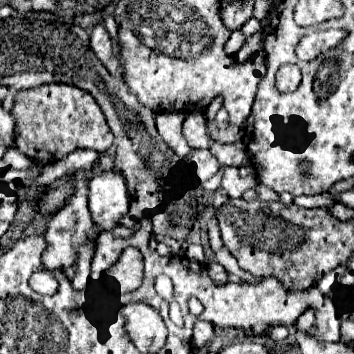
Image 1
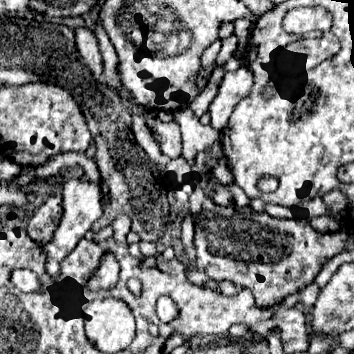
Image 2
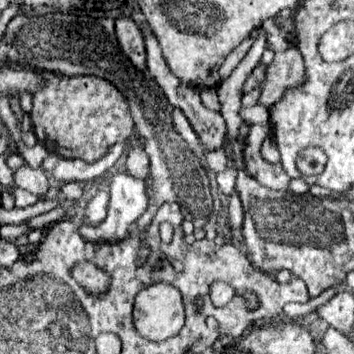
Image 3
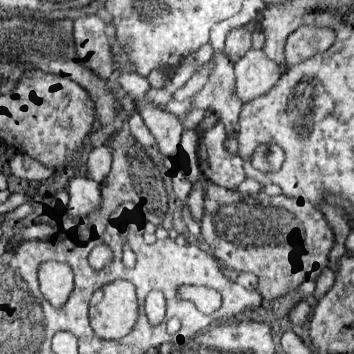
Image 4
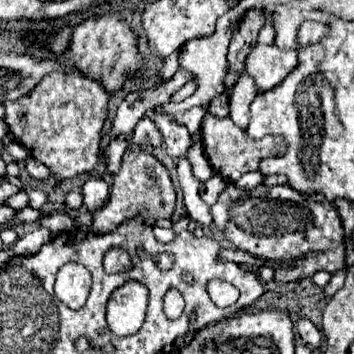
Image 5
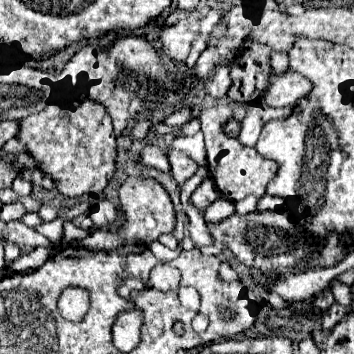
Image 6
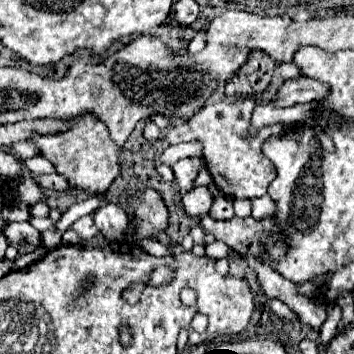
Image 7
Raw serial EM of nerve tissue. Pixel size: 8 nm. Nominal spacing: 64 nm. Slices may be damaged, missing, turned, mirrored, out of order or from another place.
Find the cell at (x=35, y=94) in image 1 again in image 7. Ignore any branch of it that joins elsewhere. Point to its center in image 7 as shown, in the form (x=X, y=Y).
(x=85, y=155)

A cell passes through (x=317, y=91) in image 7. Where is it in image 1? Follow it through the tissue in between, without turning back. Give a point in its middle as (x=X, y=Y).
(x=172, y=45)

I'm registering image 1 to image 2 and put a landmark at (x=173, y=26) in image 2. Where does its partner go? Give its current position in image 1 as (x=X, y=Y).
(x=188, y=23)

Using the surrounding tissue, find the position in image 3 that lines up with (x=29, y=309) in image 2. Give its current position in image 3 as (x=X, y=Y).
(x=80, y=300)

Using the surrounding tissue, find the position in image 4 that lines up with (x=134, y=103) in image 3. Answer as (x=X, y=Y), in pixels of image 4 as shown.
(x=95, y=101)

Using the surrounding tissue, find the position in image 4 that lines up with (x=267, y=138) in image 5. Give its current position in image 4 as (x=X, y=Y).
(x=257, y=148)

